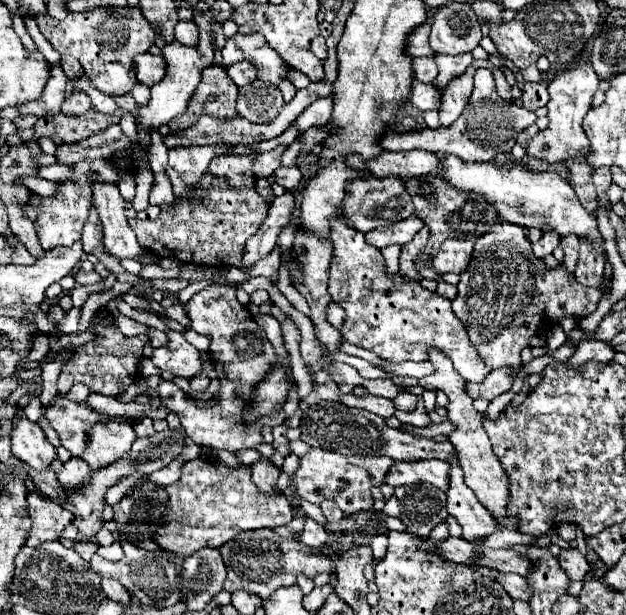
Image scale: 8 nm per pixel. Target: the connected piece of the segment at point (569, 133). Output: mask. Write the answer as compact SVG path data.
M584 62L578 64L576 70L564 70L558 72L556 78L548 84L548 92L550 92L550 102L548 102L548 118L550 124L546 130L538 132L526 148L526 156L530 154L530 158L536 160L546 160L548 164L556 164L556 162L564 162L570 174L570 186L576 190L576 196L580 198L582 206L586 206L586 210L590 214L596 214L598 210L598 194L596 188L592 184L592 172L594 168L586 162L586 154L590 152L590 142L582 130L582 118L586 116L586 112L592 108L592 96L598 90L598 76L592 68L592 64Z

